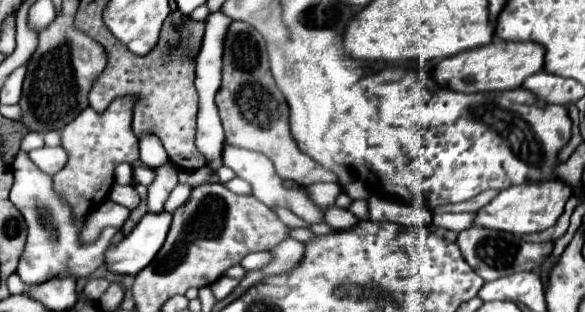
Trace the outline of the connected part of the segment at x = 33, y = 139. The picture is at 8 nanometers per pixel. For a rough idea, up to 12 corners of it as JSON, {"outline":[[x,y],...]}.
{"outline":[[28,133],[22,139],[22,151],[44,145],[40,133]]}

